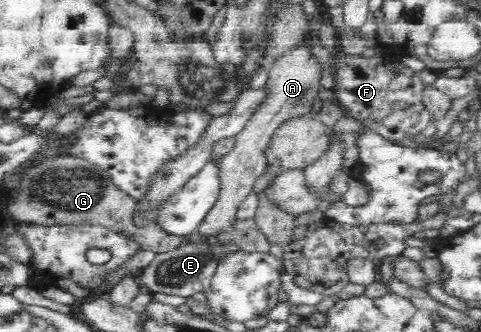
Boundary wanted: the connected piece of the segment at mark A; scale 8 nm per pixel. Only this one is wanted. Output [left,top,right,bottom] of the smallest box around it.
[198,42,320,235]

